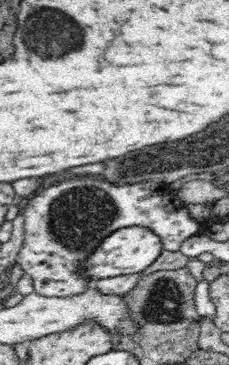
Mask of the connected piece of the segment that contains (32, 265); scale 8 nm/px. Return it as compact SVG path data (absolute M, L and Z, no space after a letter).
M74 177L74 179L68 179L68 181L62 181L62 183L56 183L56 185L50 185L48 189L44 189L40 195L36 195L36 197L32 197L29 199L28 205L26 205L26 211L24 211L25 215L25 238L20 249L20 252L17 256L17 263L21 266L21 269L28 273L31 278L33 279L33 288L34 292L39 293L40 295L45 296L70 296L76 295L80 291L86 291L86 287L92 281L85 281L78 277L78 274L75 273L75 264L82 263L82 261L87 259L87 256L91 255L91 252L103 241L104 237L110 235L110 232L116 231L117 229L124 228L124 227L134 227L139 226L142 228L151 229L158 237L161 239L161 243L163 244L163 250L167 250L170 252L179 251L182 249L182 244L188 241L189 237L196 234L204 234L206 231L206 227L208 227L208 222L212 221L210 218L202 223L198 223L198 221L194 221L192 217L190 217L190 211L188 211L188 205L182 202L175 194L171 193L170 187L163 182L157 183L152 182L150 180L144 182L135 181L132 184L122 184L117 183L117 181L96 181L96 179L84 179L84 177Z

